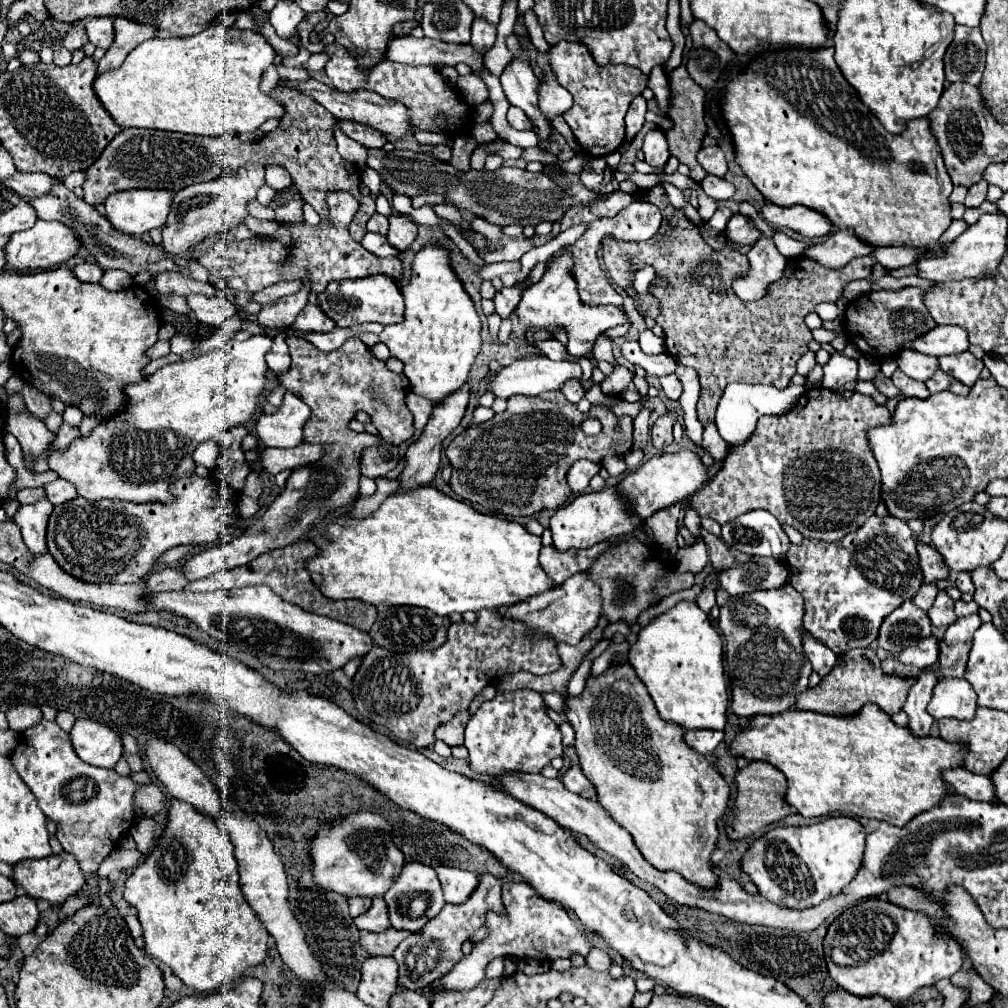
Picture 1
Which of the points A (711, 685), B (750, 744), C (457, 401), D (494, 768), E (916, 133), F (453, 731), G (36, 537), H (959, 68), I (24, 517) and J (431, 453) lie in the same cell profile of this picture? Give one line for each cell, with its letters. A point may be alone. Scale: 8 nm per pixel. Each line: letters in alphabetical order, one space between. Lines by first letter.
A
B
C J
D
E
F
G I
H

